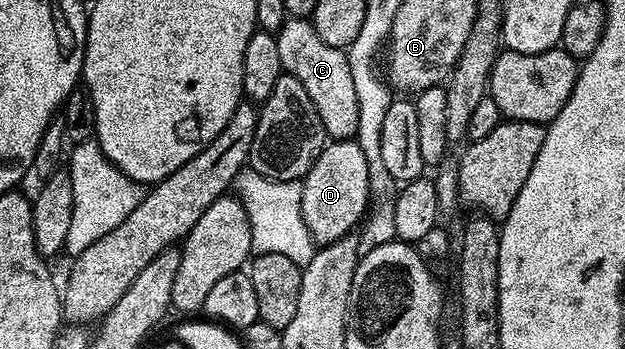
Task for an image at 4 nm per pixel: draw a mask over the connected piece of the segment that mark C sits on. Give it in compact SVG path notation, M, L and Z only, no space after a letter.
M288 18L284 27L275 33L278 44L278 56L282 60L282 71L295 76L306 88L310 100L314 100L314 108L318 108L318 116L324 125L325 135L332 140L352 140L357 137L359 128L360 108L358 106L358 92L354 92L354 76L350 76L350 60L344 50L334 48L318 36L311 21L306 18Z

